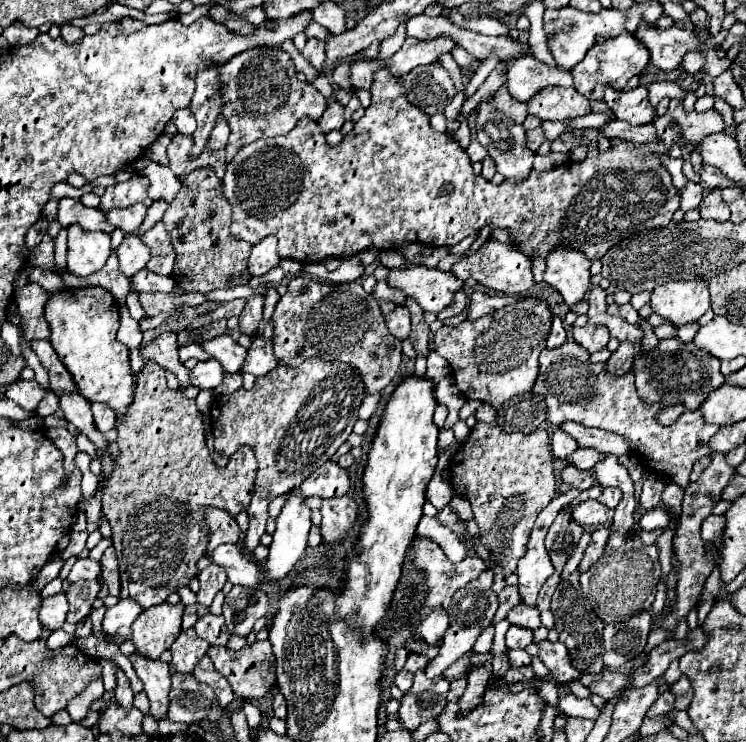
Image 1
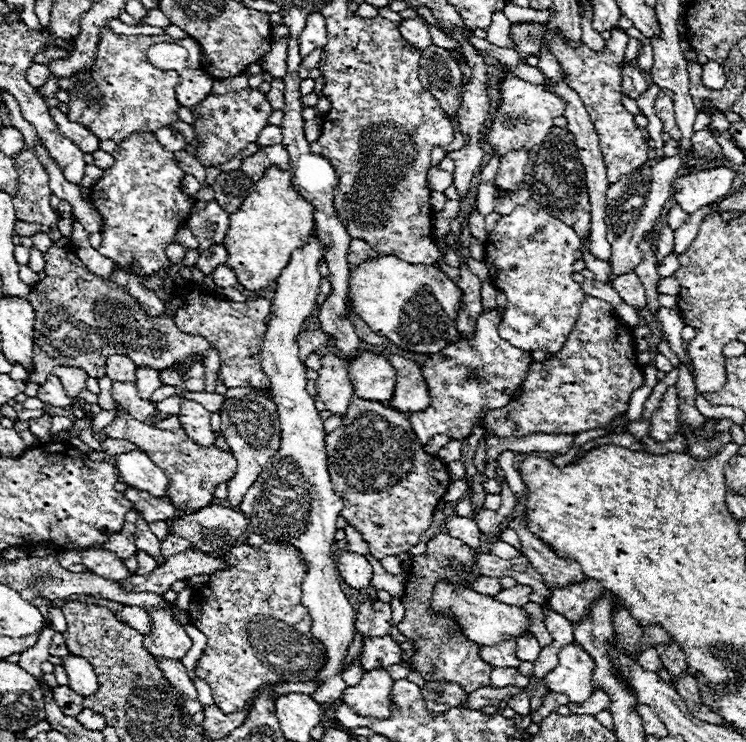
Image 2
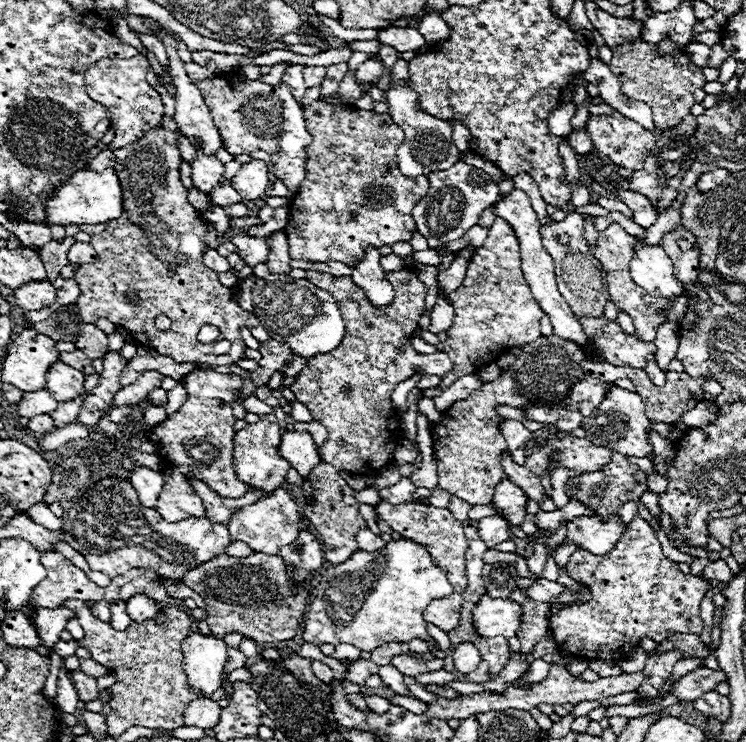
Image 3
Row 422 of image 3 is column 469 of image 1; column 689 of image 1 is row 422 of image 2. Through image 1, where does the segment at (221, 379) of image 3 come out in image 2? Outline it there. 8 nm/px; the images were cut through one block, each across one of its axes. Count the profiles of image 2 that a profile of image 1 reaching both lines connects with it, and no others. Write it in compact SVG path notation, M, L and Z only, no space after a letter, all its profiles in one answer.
M116 406L116 408L120 410L120 414L116 416L116 420L110 426L104 428L106 436L130 440L140 450L144 450L154 460L154 464L158 464L166 472L166 476L172 480L168 484L166 496L174 506L184 508L188 512L200 510L214 500L216 486L222 482L228 482L234 476L236 458L232 456L232 452L220 450L216 444L212 444L208 448L198 446L192 438L186 436L184 430L160 430L146 422L134 420L124 408L120 408L120 406Z

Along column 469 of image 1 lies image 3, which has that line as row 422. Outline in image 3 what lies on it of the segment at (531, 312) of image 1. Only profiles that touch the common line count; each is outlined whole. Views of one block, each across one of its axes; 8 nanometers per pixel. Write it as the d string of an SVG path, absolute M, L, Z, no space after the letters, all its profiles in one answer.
M412 270L386 272L386 280L394 288L394 300L382 308L374 308L350 276L306 272L306 278L338 300L346 322L346 338L334 352L312 356L290 390L298 396L298 402L308 406L312 416L328 428L328 440L320 448L322 462L338 470L350 470L352 474L370 474L392 462L396 442L402 436L390 400L392 390L416 372L442 376L452 370L452 362L444 352L418 354L412 348L410 338L424 312L426 298L426 286Z

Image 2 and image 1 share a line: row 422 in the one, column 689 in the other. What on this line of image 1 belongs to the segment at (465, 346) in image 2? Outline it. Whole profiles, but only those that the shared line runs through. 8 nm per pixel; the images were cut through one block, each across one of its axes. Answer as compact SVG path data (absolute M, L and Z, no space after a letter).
M564 342L560 348L544 350L540 354L540 376L532 388L548 404L548 422L562 424L574 420L582 426L602 428L624 436L632 450L644 458L646 468L656 468L670 482L686 488L690 484L690 472L698 458L710 456L708 440L720 430L716 424L704 422L704 416L696 410L686 410L672 426L660 426L656 414L658 404L644 404L636 394L634 374L628 372L622 378L614 378L606 372L606 364L592 364L590 354L576 342Z

